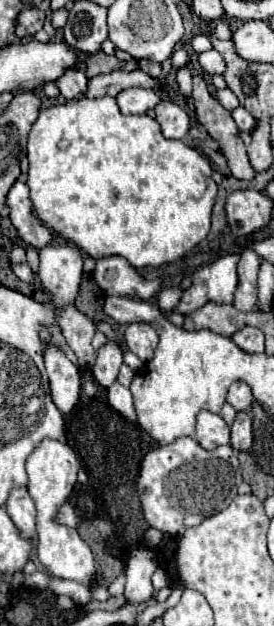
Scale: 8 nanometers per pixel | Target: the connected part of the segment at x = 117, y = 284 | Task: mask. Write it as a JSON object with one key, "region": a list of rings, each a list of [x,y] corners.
{"region":[[[119,255],[103,257],[95,261],[95,281],[107,295],[125,295],[149,299],[159,291],[161,281],[143,279],[127,259]]]}

